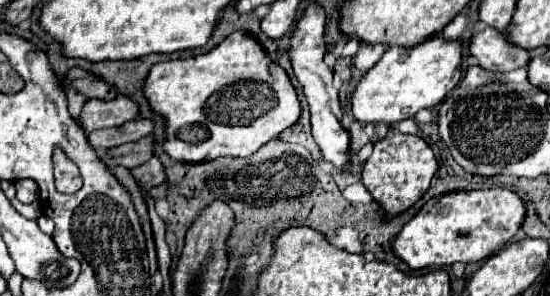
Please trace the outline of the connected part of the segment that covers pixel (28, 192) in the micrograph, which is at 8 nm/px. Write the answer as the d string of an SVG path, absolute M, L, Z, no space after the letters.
M30 178L17 181L16 198L23 204L29 204L39 198L39 191L36 182Z

